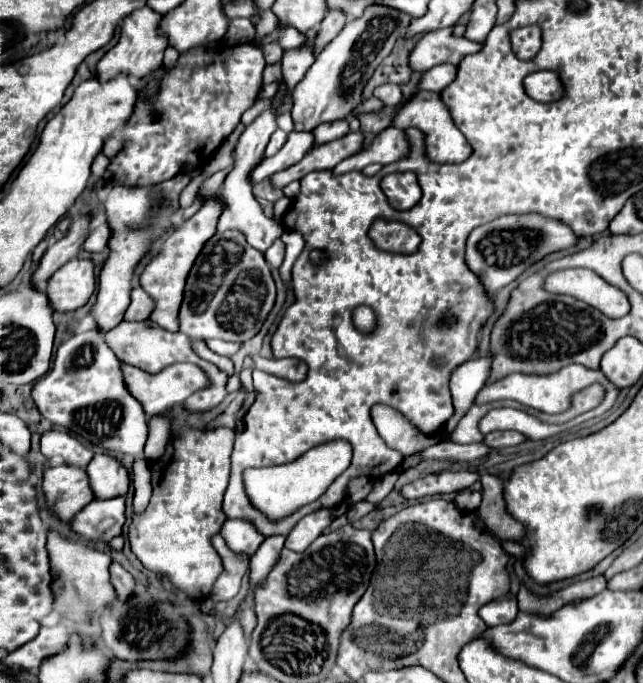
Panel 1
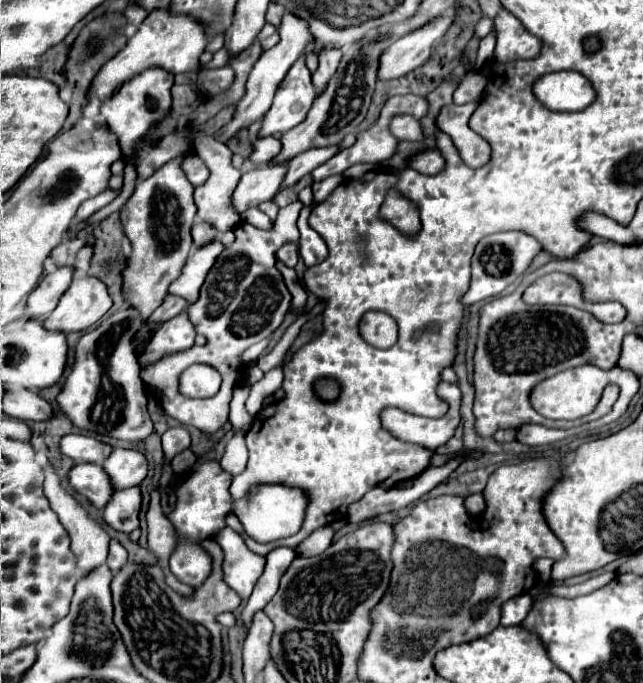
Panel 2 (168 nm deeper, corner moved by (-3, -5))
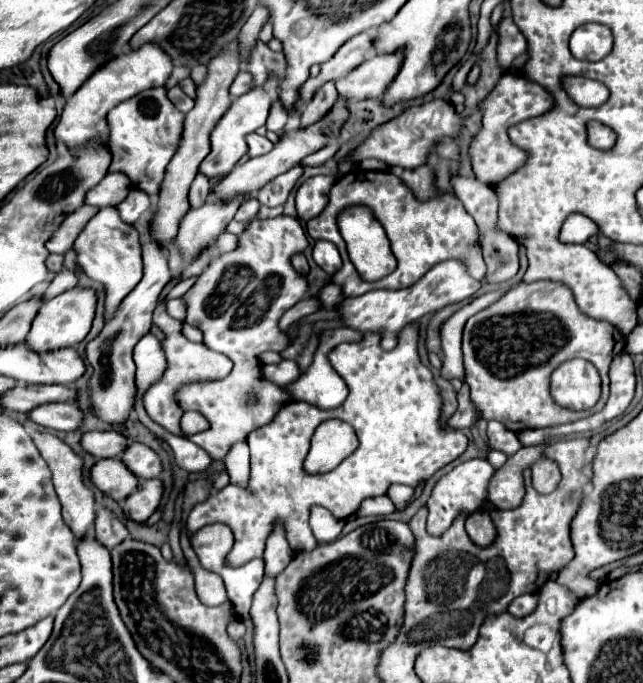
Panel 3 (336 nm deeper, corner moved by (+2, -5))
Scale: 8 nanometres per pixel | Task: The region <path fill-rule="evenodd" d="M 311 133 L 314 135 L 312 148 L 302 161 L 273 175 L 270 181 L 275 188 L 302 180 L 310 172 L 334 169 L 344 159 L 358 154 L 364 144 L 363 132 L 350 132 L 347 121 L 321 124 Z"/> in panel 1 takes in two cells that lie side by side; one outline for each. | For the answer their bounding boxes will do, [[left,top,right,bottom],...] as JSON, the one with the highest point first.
[[311,121,350,148],[270,130,364,188]]

